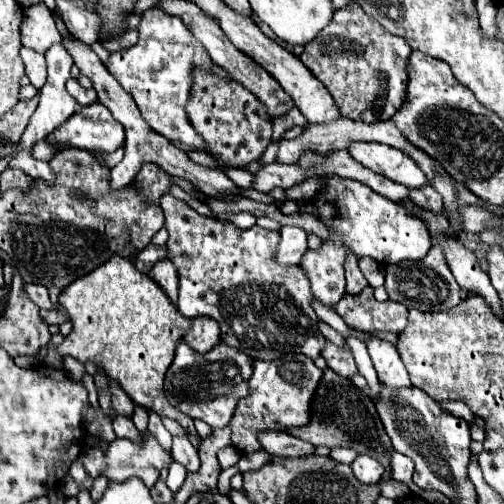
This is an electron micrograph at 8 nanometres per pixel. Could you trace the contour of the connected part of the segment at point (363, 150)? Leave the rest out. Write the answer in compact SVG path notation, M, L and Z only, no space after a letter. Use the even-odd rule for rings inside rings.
M351 142L347 150L363 166L407 188L421 188L427 184L427 178L419 166L397 148L379 142Z

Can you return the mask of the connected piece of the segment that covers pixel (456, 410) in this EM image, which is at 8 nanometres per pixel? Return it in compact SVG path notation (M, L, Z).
M441 402L441 406L443 406L447 412L451 412L453 416L459 416L459 418L467 420L469 424L473 424L473 420L475 420L473 412L471 412L465 404L459 404L459 402Z

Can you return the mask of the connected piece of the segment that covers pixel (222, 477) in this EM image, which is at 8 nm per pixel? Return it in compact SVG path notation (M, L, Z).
M237 465L223 469L218 478L217 490L220 495L227 495L230 488L230 480L235 473L240 470Z

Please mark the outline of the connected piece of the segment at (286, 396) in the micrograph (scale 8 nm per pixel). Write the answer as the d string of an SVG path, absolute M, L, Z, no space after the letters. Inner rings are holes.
M293 354L287 358L277 358L271 362L253 362L253 374L249 378L249 396L237 402L237 410L229 422L231 444L243 454L261 450L257 434L265 430L285 432L287 428L305 426L309 422L309 408L317 382L321 380L323 370L313 364L311 358L303 354Z

